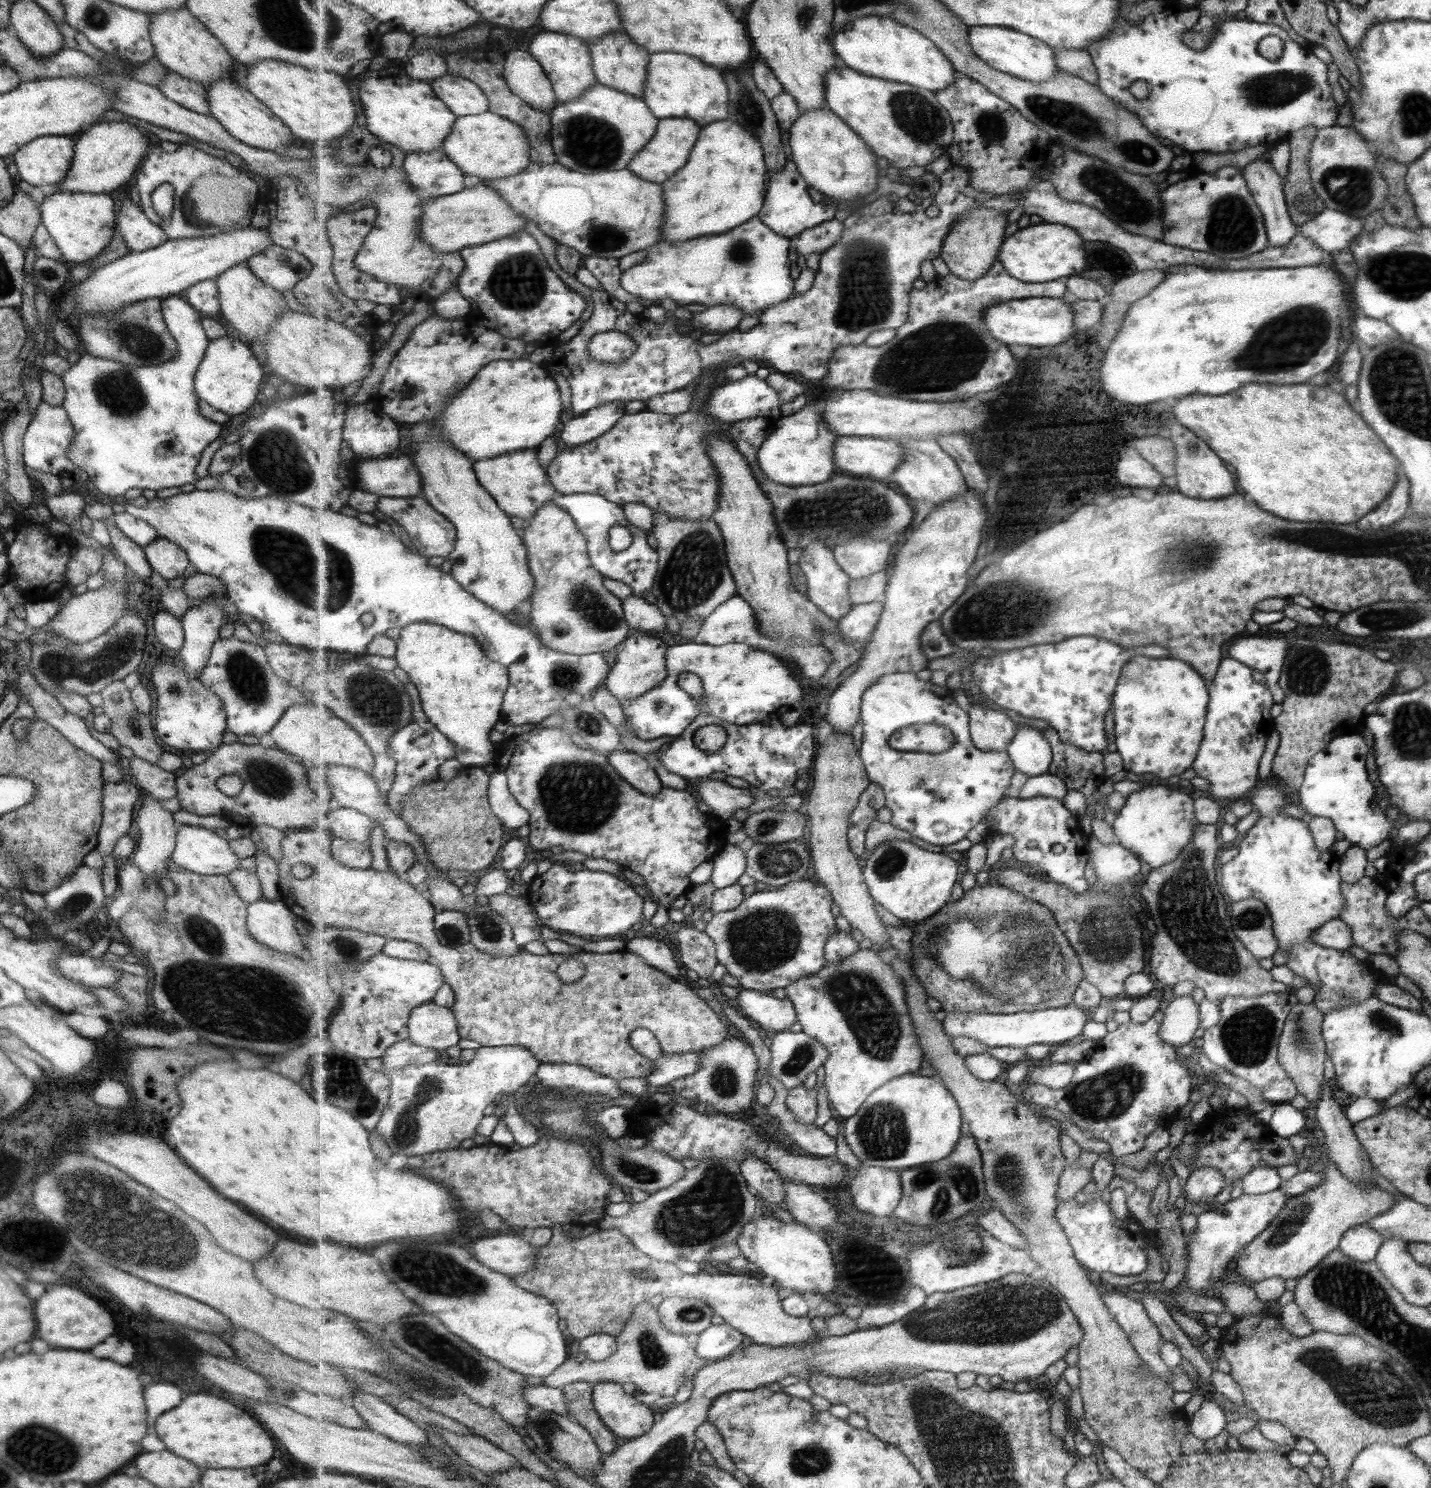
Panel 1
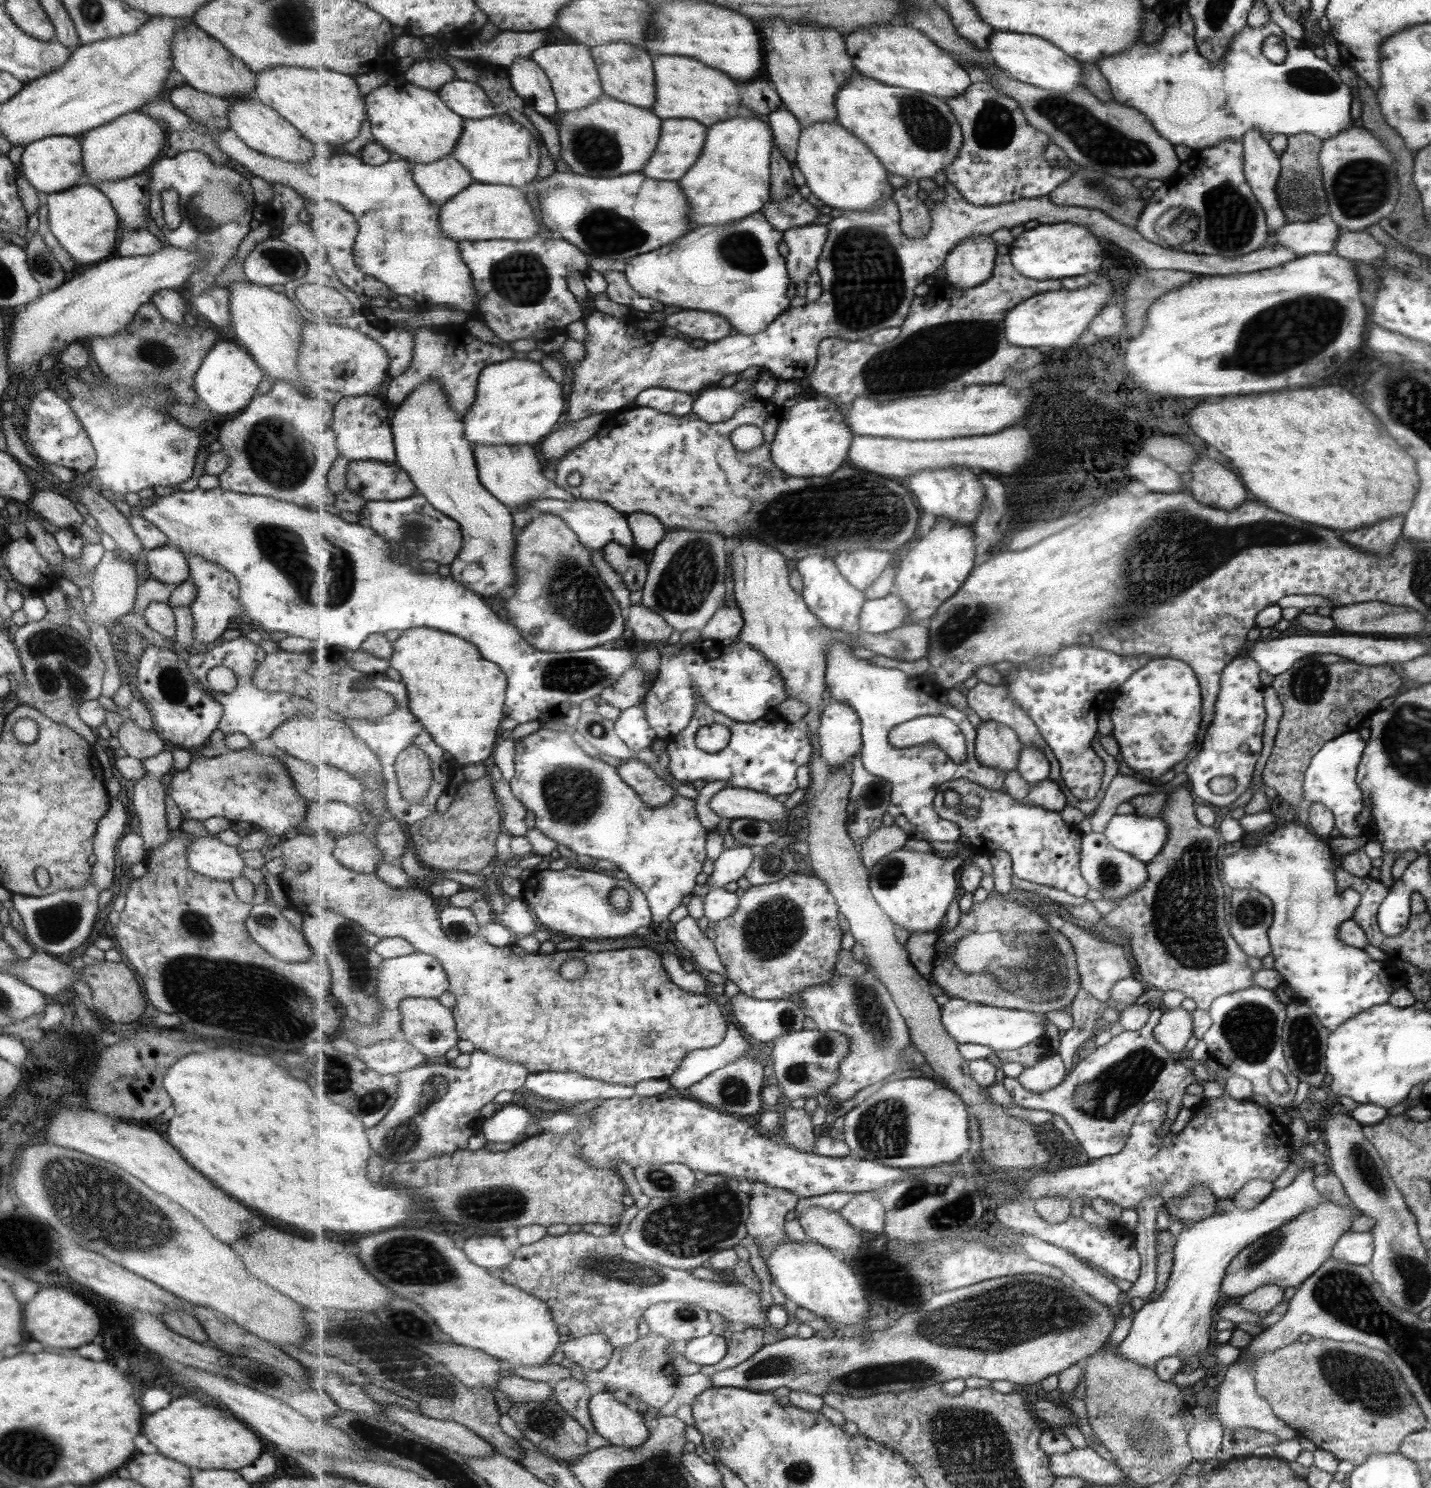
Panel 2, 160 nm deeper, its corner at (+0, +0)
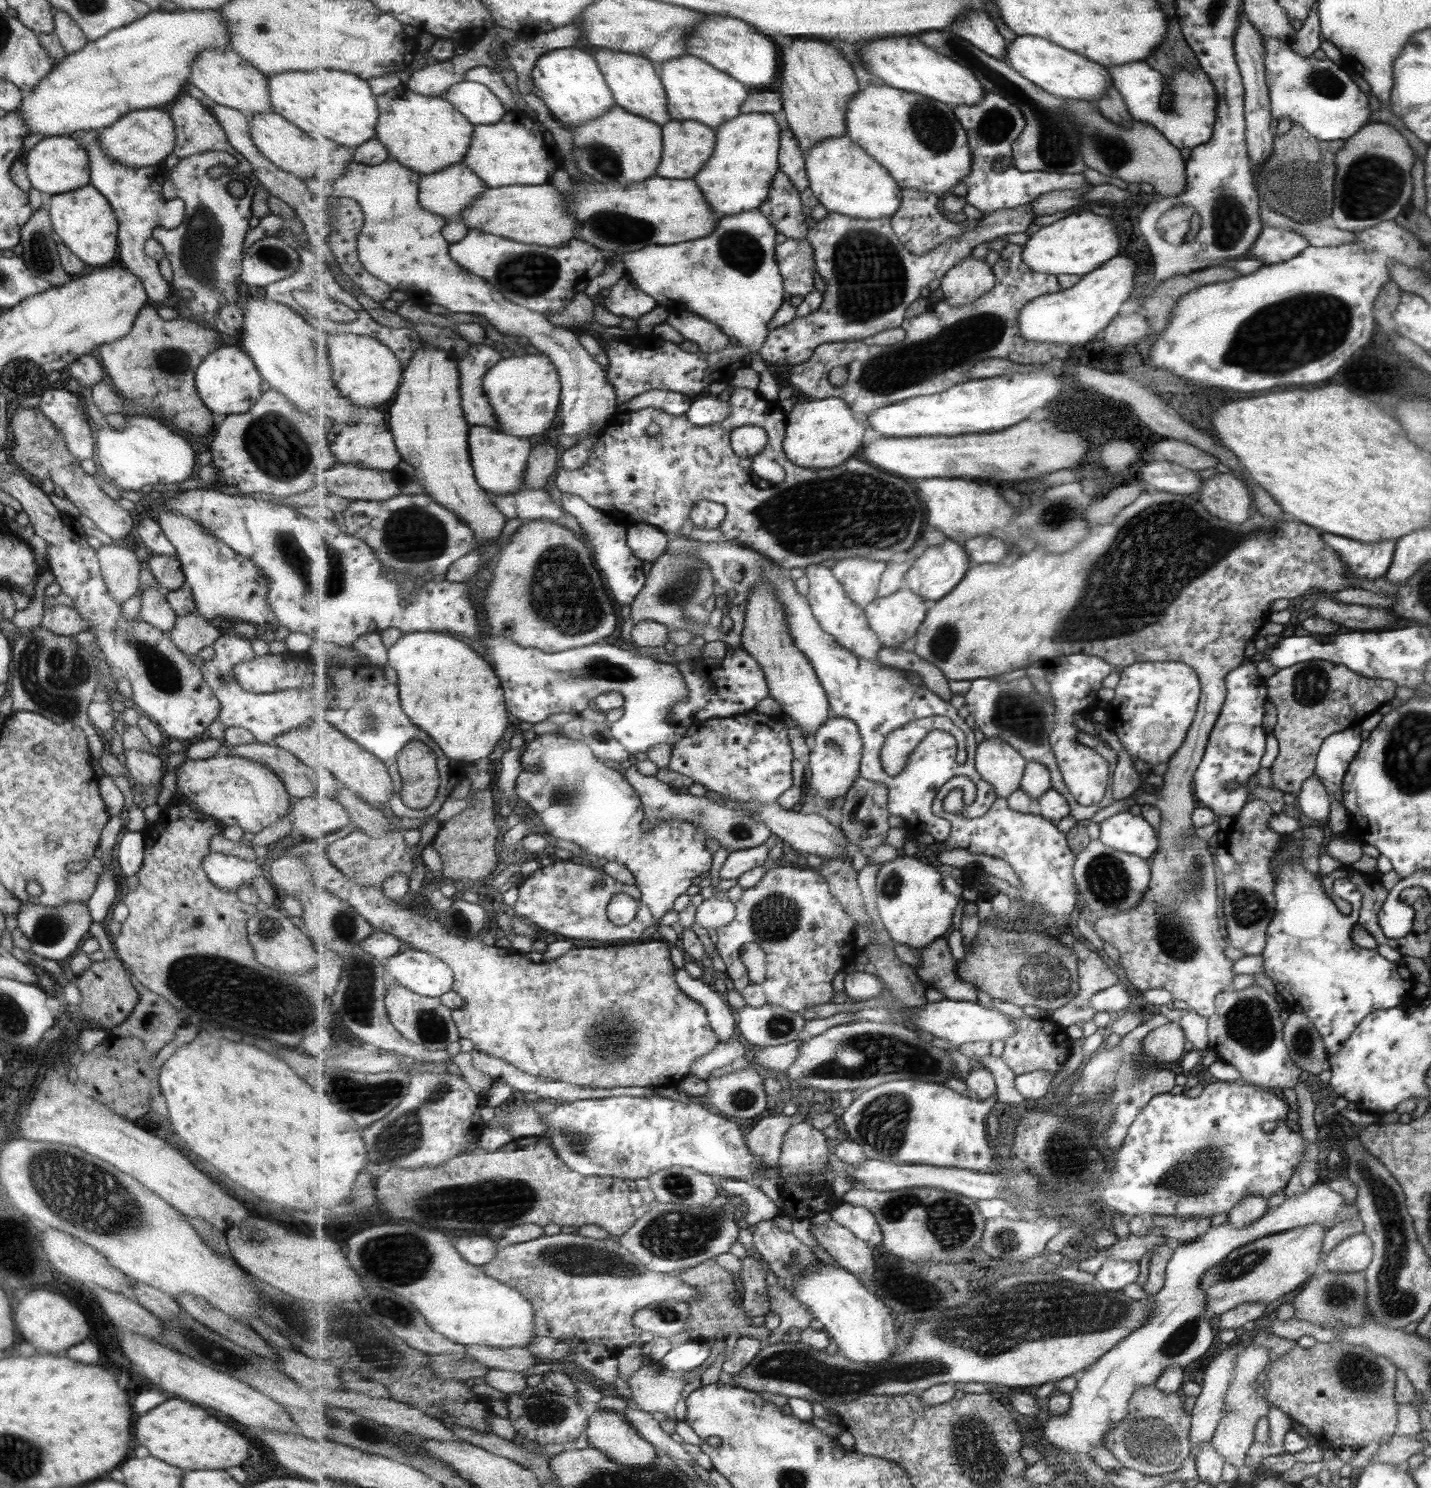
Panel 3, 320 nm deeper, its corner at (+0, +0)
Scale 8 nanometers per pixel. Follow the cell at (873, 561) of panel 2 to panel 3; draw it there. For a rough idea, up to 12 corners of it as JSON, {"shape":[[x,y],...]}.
{"shape":[[847,558],[833,567],[863,609],[878,597],[885,561]]}

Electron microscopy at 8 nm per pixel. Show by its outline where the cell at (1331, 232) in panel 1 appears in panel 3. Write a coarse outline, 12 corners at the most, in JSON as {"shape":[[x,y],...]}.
{"shape":[[1263,226],[1243,256],[1271,266],[1309,245],[1299,232]]}

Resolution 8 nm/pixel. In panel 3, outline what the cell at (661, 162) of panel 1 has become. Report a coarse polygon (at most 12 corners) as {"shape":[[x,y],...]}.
{"shape":[[672,119],[658,175],[689,180],[710,161],[716,129]]}

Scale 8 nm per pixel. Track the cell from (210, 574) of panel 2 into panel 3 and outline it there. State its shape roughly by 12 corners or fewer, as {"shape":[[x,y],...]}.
{"shape":[[195,519],[155,521],[205,620],[283,632],[266,578]]}

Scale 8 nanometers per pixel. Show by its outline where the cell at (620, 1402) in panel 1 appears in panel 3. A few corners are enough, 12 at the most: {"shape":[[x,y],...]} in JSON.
{"shape":[[595,1410],[591,1447],[629,1468],[652,1468],[660,1454],[623,1411]]}

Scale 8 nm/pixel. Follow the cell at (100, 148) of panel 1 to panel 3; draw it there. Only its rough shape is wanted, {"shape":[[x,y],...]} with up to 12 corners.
{"shape":[[168,109],[132,110],[97,138],[121,165],[153,166],[175,147]]}

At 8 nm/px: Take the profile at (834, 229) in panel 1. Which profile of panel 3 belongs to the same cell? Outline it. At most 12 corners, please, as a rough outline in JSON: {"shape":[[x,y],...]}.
{"shape":[[808,239],[777,246],[785,291],[815,291],[815,251]]}

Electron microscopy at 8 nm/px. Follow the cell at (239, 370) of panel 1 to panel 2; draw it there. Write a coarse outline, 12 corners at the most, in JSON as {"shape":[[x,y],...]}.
{"shape":[[229,342],[207,351],[194,375],[213,413],[242,411],[266,378]]}

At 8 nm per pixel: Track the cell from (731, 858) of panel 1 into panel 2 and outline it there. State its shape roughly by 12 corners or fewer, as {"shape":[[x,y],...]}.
{"shape":[[746,845],[726,849],[707,883],[712,888],[737,882],[754,863]]}

